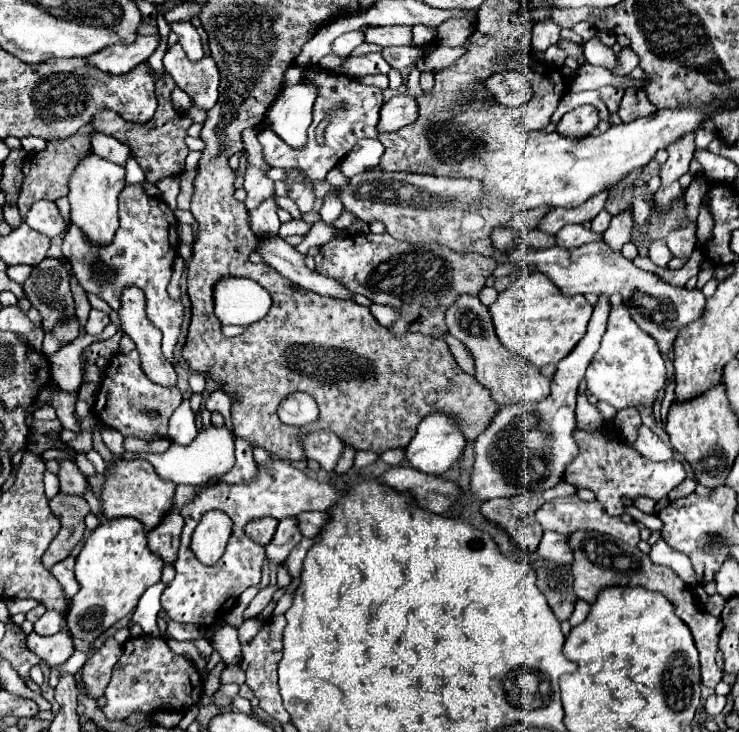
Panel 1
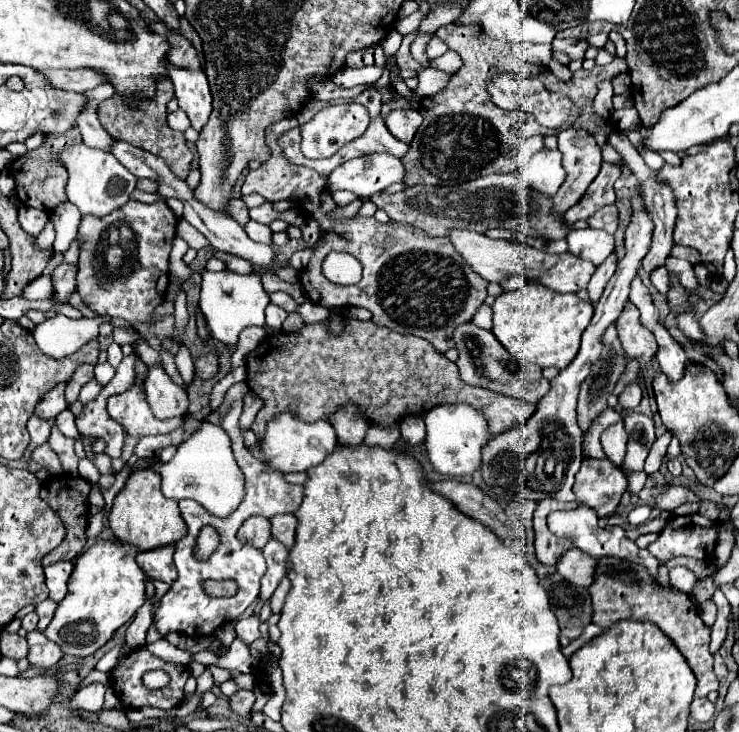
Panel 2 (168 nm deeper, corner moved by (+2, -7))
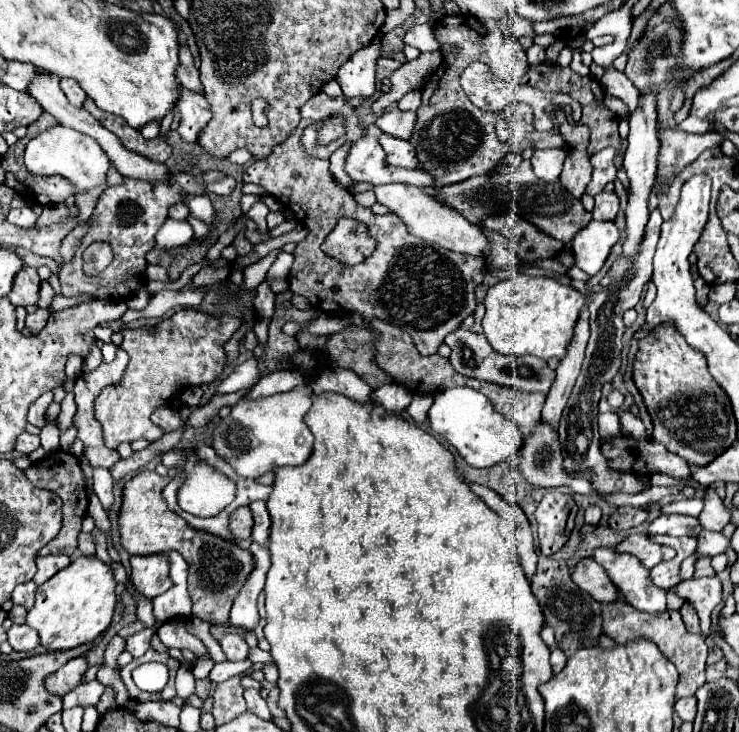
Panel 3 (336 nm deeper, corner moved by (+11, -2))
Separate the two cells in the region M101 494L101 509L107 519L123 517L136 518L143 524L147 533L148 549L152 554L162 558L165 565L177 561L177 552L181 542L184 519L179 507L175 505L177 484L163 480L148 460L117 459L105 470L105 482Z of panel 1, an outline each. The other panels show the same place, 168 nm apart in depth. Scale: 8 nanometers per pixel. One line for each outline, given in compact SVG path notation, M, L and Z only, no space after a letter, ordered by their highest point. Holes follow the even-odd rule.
M142 458L135 460L117 459L111 467L105 470L103 484L101 509L104 517L107 519L136 518L143 524L146 533L156 528L157 524L160 524L161 517L175 505L177 484L157 476L152 464Z
M173 505L172 509L161 517L160 524L147 532L148 549L162 558L165 565L173 565L177 561L183 527L184 519L179 507Z

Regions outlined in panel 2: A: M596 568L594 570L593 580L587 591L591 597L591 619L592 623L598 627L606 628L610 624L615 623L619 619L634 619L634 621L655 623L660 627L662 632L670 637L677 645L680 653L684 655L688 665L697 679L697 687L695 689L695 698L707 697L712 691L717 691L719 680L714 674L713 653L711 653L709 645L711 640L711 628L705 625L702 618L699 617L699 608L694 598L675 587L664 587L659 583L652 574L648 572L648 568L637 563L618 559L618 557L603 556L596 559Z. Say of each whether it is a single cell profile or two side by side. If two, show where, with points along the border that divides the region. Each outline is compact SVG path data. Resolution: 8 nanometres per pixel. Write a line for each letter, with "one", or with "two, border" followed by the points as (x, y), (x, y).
A: one

